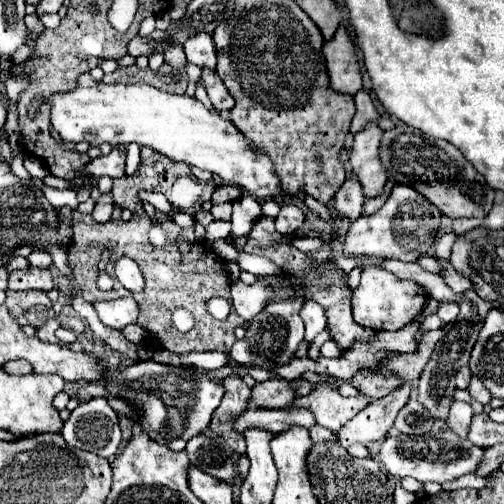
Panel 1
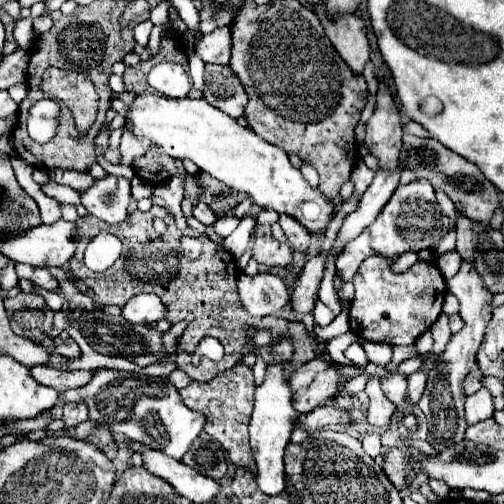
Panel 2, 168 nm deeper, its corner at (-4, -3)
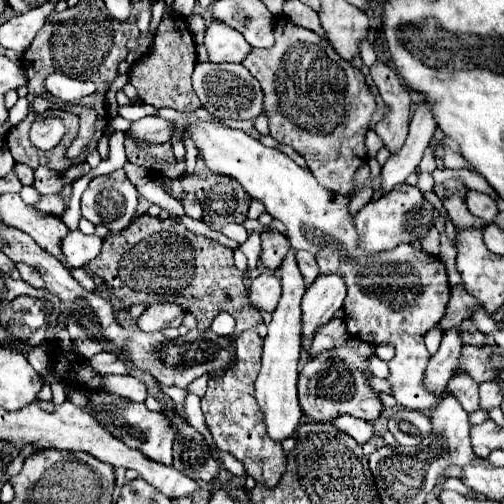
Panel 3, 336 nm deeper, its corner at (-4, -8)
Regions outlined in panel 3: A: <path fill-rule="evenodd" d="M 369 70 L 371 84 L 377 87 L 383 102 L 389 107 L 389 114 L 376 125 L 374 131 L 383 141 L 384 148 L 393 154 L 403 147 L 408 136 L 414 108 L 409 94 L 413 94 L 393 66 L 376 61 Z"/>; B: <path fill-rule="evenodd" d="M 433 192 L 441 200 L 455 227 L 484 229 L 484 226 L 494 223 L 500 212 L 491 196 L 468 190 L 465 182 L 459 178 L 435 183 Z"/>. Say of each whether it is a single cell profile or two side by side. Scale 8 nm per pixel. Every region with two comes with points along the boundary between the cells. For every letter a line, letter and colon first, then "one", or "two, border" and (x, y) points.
A: one
B: two, border (468, 190), (465, 193), (467, 209), (486, 224)

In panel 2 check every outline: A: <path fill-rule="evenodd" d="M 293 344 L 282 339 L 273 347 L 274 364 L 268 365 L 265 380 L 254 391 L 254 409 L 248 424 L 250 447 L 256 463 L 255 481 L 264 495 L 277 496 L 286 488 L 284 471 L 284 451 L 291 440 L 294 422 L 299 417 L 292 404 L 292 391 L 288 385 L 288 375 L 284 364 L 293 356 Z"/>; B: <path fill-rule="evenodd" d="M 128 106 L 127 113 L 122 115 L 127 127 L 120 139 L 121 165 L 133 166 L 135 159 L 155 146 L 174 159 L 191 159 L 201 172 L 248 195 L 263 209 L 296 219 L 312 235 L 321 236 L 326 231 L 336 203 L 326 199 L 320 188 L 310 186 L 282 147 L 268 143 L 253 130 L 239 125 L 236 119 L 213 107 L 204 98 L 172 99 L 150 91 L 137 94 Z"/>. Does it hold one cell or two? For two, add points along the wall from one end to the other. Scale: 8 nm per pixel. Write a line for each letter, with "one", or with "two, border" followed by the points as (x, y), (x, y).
A: one
B: two, border (127, 127), (137, 138), (146, 138), (152, 145)

